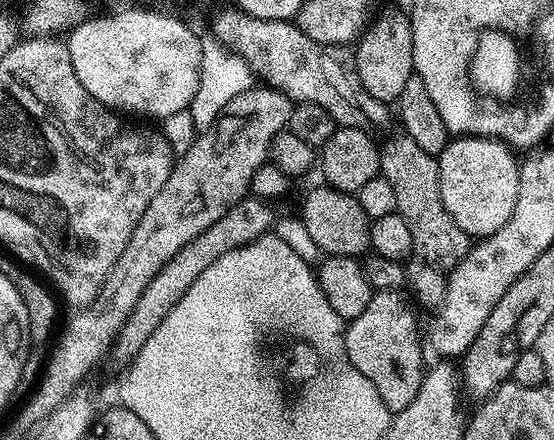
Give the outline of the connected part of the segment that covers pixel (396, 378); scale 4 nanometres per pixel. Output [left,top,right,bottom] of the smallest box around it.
[344,291,426,415]

